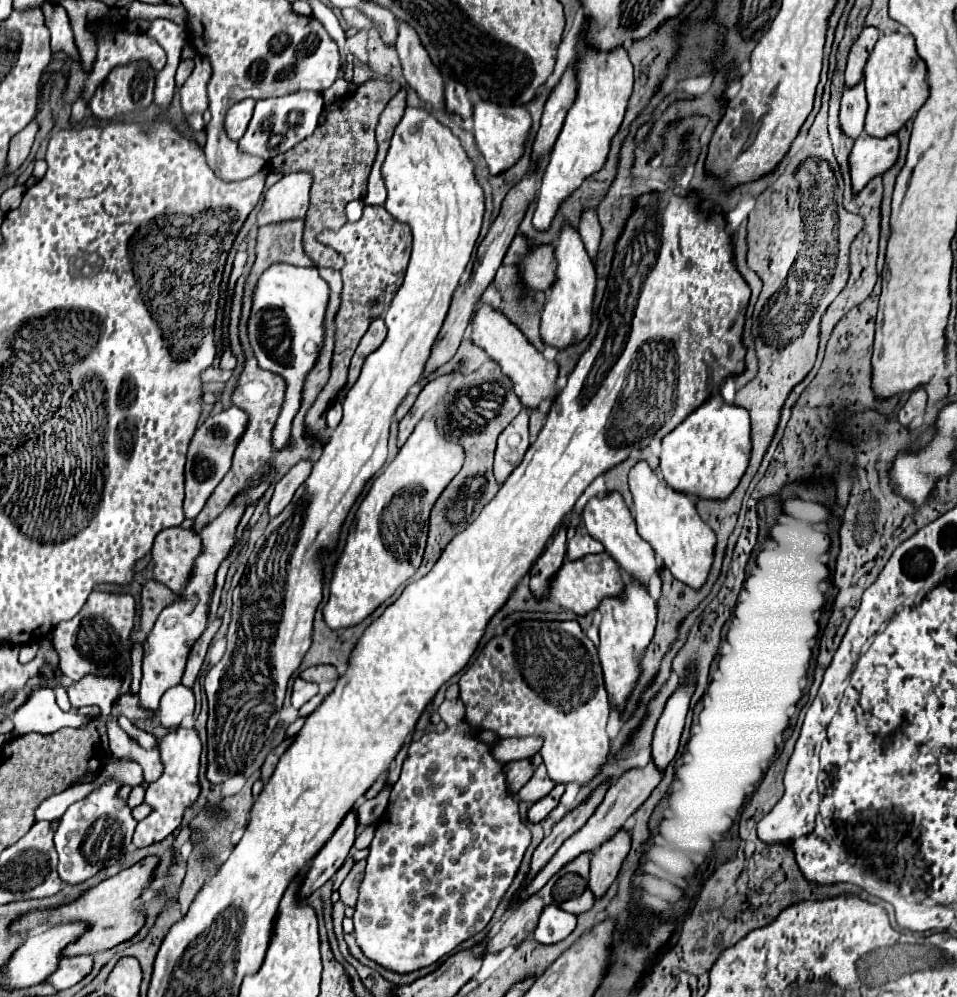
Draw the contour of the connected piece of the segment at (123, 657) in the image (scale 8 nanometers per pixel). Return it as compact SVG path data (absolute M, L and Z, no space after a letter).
M92 591L80 613L56 625L56 651L60 655L60 669L72 681L86 673L116 675L130 665L130 631L134 627L134 597L130 593L116 595L110 591Z

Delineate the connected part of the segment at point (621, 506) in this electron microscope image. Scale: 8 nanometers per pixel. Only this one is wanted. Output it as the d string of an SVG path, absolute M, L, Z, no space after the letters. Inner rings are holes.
M612 491L612 493L606 493L604 497L590 497L584 511L582 511L582 523L584 523L586 531L606 547L606 551L612 555L612 559L628 575L632 575L640 583L648 585L648 579L652 577L652 573L656 573L660 569L660 565L656 563L654 549L638 535L634 517L632 517L630 509L626 507L620 493Z

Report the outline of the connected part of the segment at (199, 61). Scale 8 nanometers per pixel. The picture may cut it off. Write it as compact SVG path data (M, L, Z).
M197 55L194 63L194 70L180 88L180 102L186 117L192 113L204 113L208 109L206 83L210 79L212 69L210 69L210 63L204 59L204 56Z

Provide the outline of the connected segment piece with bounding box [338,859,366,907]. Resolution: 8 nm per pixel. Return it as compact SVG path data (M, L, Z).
M364 859L362 861L356 861L354 867L352 867L352 871L348 873L348 877L344 879L344 883L338 889L340 891L340 899L348 907L354 907L356 901L358 901L358 887L362 883L362 871L364 871L364 867L366 867L366 861Z

